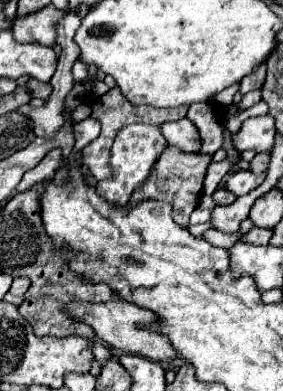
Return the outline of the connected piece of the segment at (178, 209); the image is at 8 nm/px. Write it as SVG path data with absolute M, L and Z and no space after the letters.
M168 147L160 155L160 159L156 161L156 167L152 169L148 181L132 193L130 207L136 207L138 203L148 201L148 199L166 201L166 203L172 203L172 219L174 219L174 223L186 225L188 219L190 219L190 213L196 209L196 205L200 201L204 175L206 175L206 169L208 169L210 163L212 163L212 155L184 153L184 151L178 151L176 147Z

